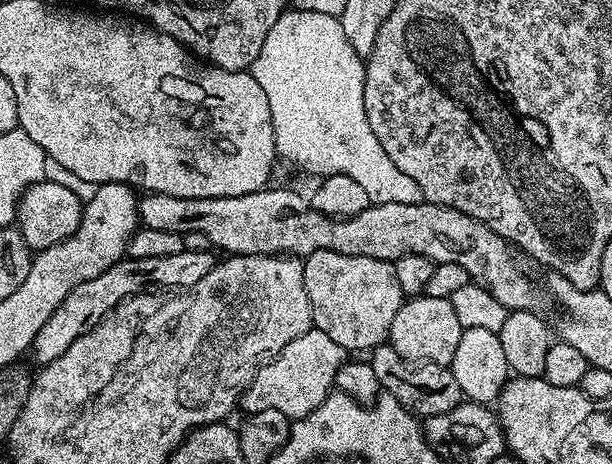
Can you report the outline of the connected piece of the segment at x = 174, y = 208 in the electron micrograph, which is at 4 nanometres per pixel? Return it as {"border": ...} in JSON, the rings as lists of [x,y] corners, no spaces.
{"border":[[[265,188],[247,194],[246,196],[226,196],[225,198],[179,198],[178,196],[166,196],[165,194],[154,194],[151,192],[145,193],[139,199],[138,209],[140,211],[140,220],[144,226],[150,228],[159,228],[161,232],[174,232],[175,234],[186,234],[190,232],[202,232],[203,235],[211,242],[217,251],[222,252],[228,256],[235,256],[238,254],[279,254],[281,256],[295,256],[301,260],[308,257],[308,255],[318,252],[319,250],[329,250],[330,252],[342,252],[342,256],[374,256],[374,260],[386,260],[387,262],[396,263],[402,256],[426,256],[434,263],[449,262],[450,264],[462,264],[462,268],[466,268],[469,279],[473,283],[476,282],[481,286],[481,291],[484,294],[494,296],[494,300],[498,300],[498,304],[505,306],[509,312],[514,310],[529,310],[533,309],[532,305],[532,282],[526,275],[520,271],[520,266],[516,263],[516,258],[513,247],[502,236],[498,236],[486,224],[482,224],[478,220],[474,220],[470,216],[466,216],[466,212],[455,210],[449,206],[439,206],[437,202],[429,202],[427,200],[422,202],[415,202],[414,204],[394,204],[393,202],[377,202],[366,207],[364,211],[358,212],[357,215],[352,215],[349,218],[332,218],[330,215],[324,215],[320,211],[316,211],[312,205],[307,201],[304,202],[292,190],[272,190],[273,188]]]}

